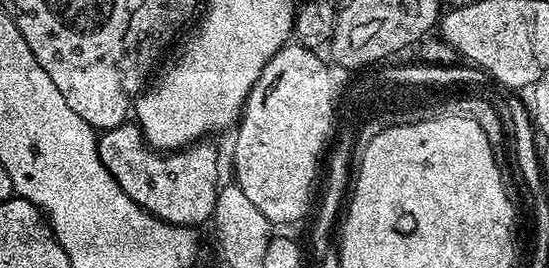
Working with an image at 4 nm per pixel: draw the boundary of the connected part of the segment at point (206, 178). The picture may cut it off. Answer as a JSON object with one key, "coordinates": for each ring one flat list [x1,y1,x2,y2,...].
{"coordinates":[[128,120,117,128,104,130,98,135,99,155,101,164,121,184,121,188,143,210,148,210,154,218,162,222,171,222,175,226,198,227,198,222,203,222,212,217,215,212,215,201,221,189,219,182,219,154,210,145,210,141,204,140,195,143,194,146,184,146,181,150,160,152,150,149,144,140,142,132,134,121]]}

